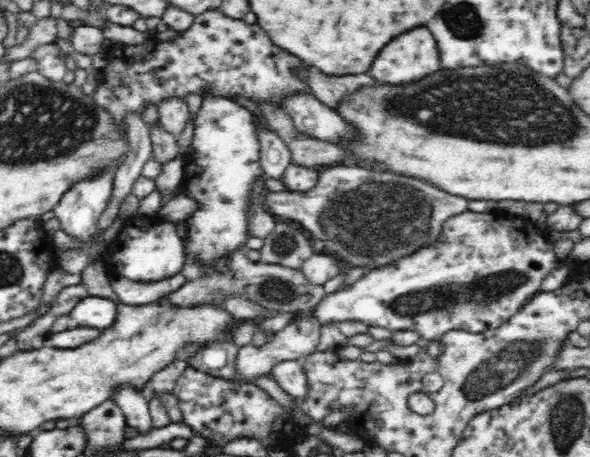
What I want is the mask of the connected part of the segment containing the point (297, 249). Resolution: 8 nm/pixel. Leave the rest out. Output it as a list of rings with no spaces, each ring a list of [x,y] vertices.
[[[296,222],[276,223],[273,231],[264,238],[264,245],[259,249],[260,261],[300,269],[304,261],[315,253],[312,242],[302,234],[302,229]]]

